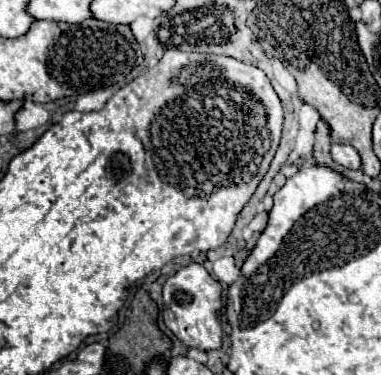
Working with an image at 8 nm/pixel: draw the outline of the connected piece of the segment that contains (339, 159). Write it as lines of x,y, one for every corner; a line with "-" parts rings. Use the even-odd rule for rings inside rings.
333,143
331,145
331,157
333,157
335,163
339,163
345,169
351,169
351,171
359,171
361,169
361,157
359,157
357,149
351,147
351,145

